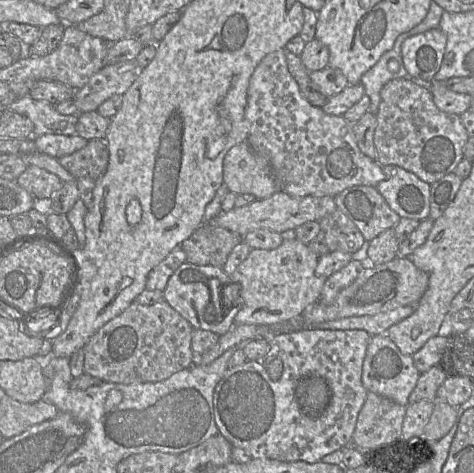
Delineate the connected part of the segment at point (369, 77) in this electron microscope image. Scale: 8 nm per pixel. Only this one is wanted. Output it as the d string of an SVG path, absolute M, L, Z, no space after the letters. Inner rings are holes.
M412 29L400 34L391 50L384 53L378 62L363 74L360 84L365 88L365 94L370 99L369 110L376 113L381 101L381 90L386 83L395 78L411 78L404 67L402 59L402 44L412 36ZM391 59L397 60L399 69L397 72L391 72L388 68L388 62Z

